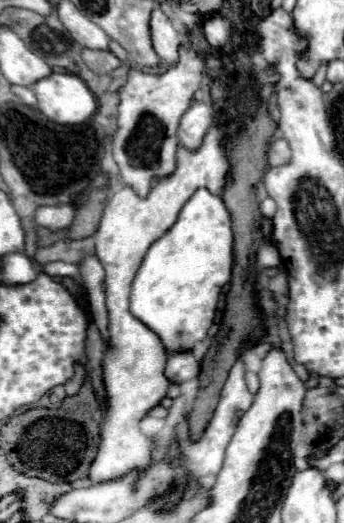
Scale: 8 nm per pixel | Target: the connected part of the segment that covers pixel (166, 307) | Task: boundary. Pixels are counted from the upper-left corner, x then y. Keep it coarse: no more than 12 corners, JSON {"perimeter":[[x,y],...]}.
{"perimeter":[[201,188],[149,246],[131,314],[169,354],[207,338],[229,212]]}

